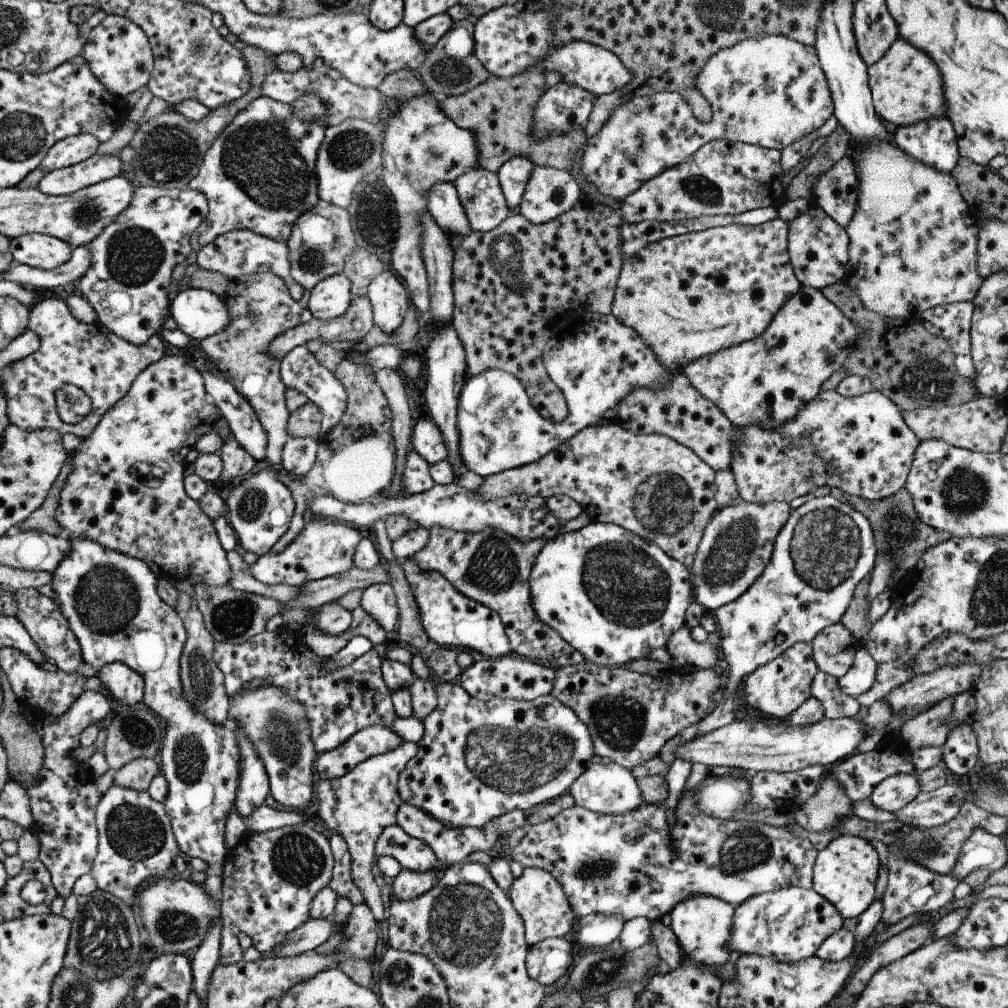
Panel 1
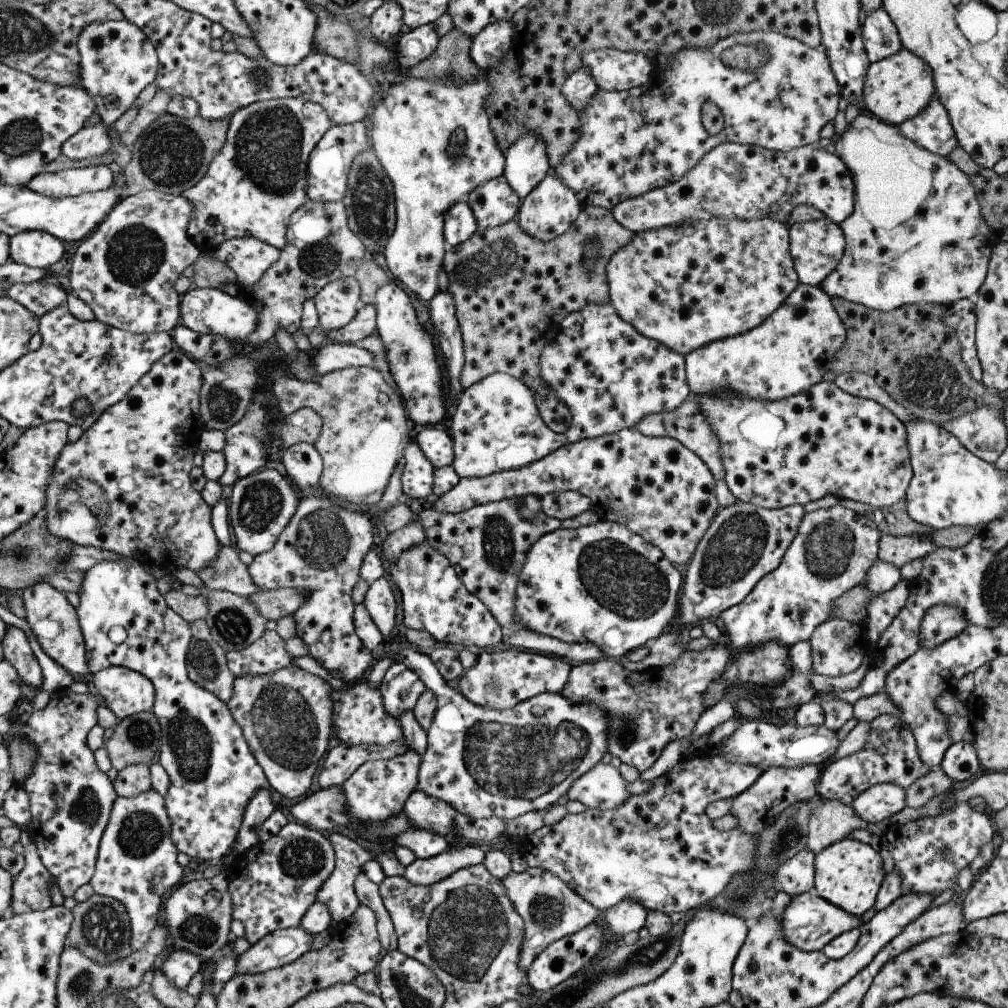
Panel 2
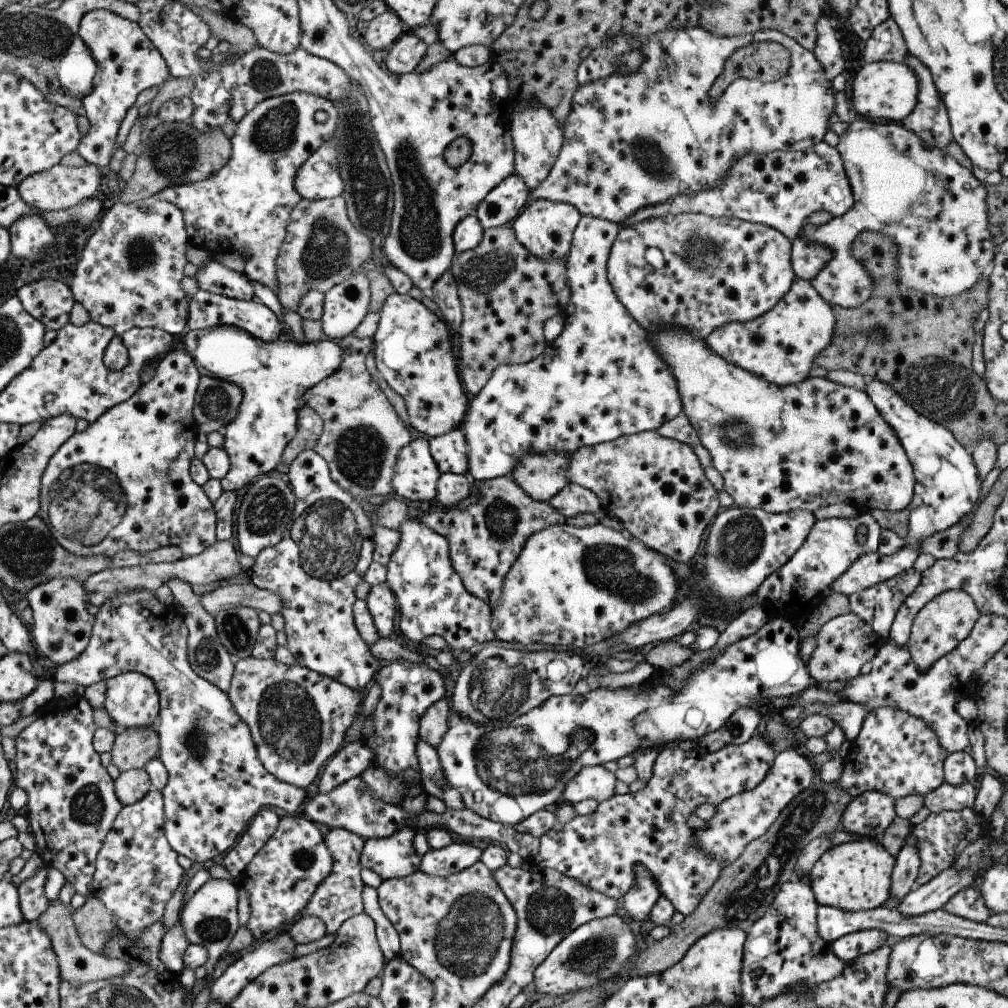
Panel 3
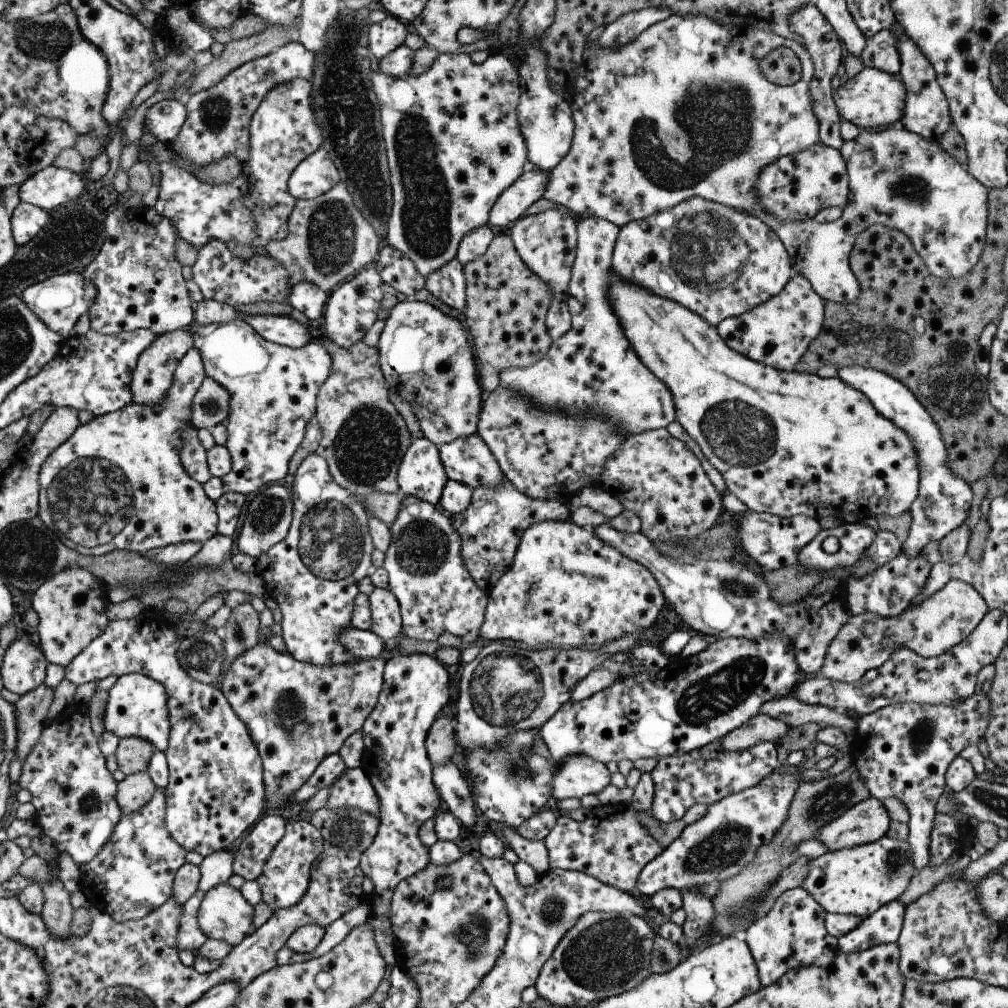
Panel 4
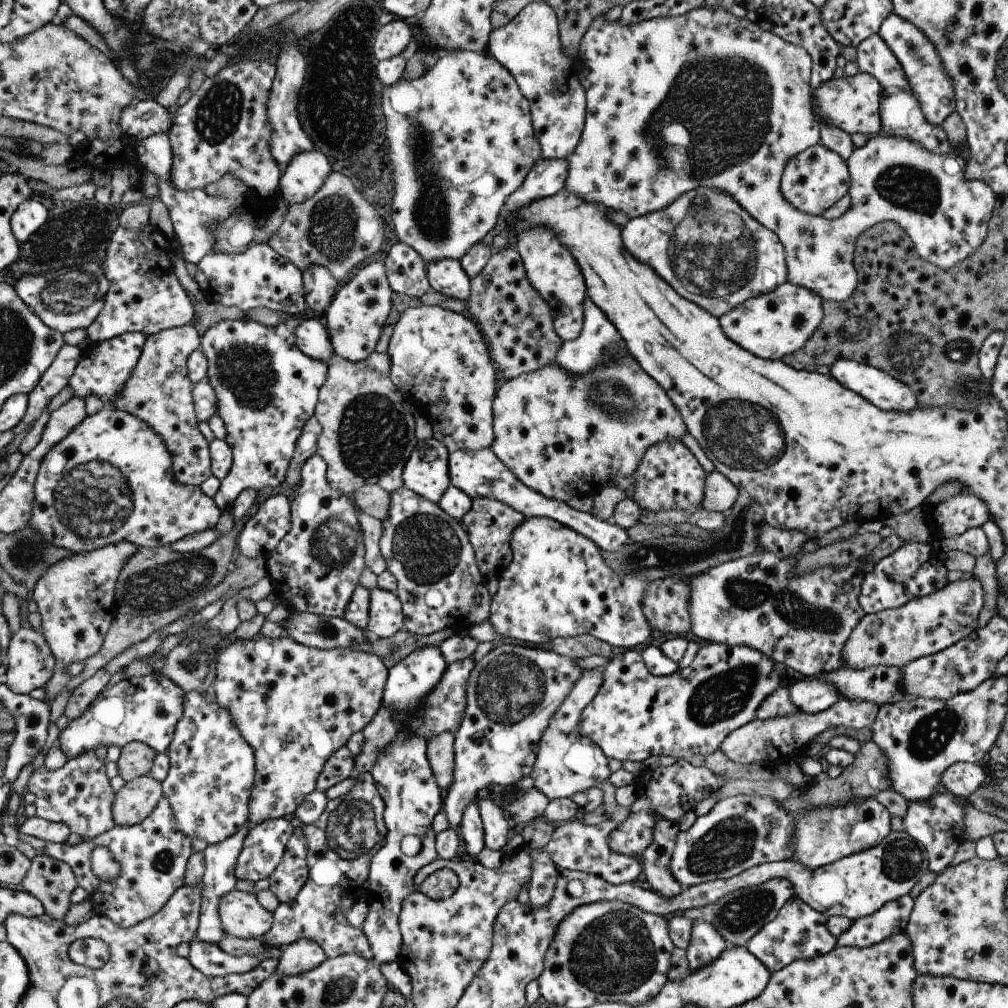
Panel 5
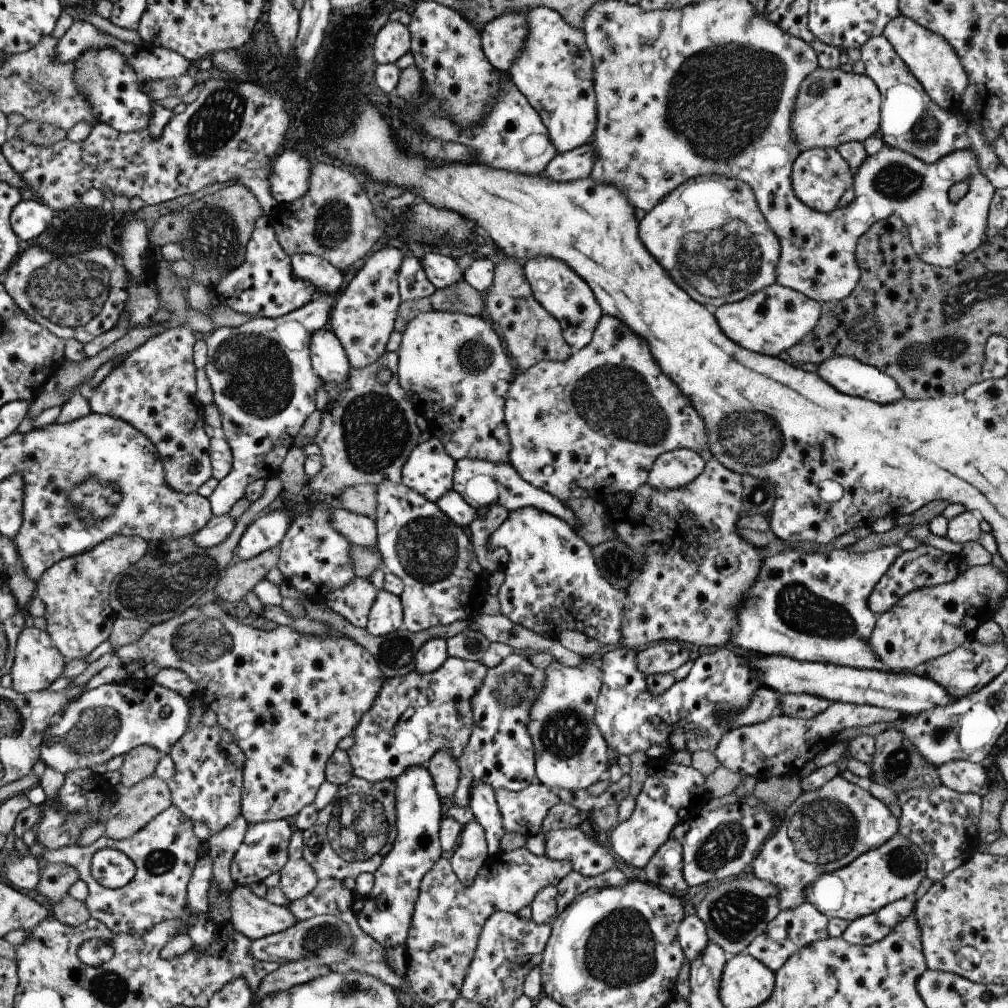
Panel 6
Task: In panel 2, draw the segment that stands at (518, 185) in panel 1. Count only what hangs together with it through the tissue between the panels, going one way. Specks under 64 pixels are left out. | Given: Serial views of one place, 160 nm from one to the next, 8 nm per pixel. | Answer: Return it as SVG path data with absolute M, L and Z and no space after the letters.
M521 134L503 156L502 176L507 186L522 200L541 182L549 170L545 144L537 134Z

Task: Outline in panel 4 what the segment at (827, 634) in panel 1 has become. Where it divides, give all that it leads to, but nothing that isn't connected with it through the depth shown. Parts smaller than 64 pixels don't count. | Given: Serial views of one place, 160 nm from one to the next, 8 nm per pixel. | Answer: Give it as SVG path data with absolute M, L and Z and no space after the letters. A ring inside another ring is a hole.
M951 579L936 593L914 605L908 605L898 615L882 617L872 612L851 615L829 643L817 674L842 683L859 681L865 672L870 668L879 668L890 657L892 651L901 647L923 658L939 656L971 634L987 611L985 601L970 584ZM865 621L875 624L875 632L871 636L861 633L861 623Z

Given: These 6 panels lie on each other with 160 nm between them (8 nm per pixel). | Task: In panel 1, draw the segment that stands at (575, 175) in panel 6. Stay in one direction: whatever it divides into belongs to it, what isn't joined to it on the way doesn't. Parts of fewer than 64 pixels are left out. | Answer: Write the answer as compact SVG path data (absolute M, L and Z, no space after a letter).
M468 169L453 184L473 231L494 229L513 212L505 202L496 173Z

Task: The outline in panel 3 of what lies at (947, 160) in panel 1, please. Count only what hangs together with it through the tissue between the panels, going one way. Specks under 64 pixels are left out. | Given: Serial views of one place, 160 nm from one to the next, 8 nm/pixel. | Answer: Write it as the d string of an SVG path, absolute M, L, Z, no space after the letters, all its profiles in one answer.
M908 52L902 62L913 71L918 89L913 110L899 124L916 134L928 147L944 150L952 141L952 134L946 108L932 83L930 70Z

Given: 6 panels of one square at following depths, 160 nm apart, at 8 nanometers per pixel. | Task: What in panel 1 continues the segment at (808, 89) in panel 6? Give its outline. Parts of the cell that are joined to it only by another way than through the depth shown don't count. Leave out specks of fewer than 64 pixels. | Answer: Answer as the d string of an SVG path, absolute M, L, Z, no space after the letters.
M897 38L887 52L867 67L867 84L875 114L889 128L909 126L929 117L947 116L940 72L920 50Z

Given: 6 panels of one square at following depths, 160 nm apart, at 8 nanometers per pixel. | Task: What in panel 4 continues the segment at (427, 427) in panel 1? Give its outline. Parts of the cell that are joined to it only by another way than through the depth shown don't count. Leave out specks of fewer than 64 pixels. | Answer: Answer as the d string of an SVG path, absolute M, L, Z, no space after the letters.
M475 434L467 438L458 438L450 443L438 446L439 456L446 478L465 486L471 490L475 487L493 488L504 482L504 476L485 443Z

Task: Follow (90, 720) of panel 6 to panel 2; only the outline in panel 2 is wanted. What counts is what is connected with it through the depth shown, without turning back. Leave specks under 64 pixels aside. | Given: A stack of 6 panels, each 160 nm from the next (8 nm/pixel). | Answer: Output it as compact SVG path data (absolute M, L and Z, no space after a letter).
M124 667L99 670L91 676L97 694L115 717L115 721L151 709L153 686L139 672Z

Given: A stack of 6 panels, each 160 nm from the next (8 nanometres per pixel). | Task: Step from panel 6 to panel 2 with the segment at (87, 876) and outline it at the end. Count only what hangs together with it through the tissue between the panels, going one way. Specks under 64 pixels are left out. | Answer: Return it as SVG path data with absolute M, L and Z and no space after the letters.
M147 790L131 797L116 796L109 810L109 820L99 840L93 875L89 880L94 894L99 894L121 902L129 920L129 944L131 951L145 946L151 930L159 924L160 909L166 894L180 883L182 867L177 864L177 850L169 837L170 823L165 811L164 798L155 790Z

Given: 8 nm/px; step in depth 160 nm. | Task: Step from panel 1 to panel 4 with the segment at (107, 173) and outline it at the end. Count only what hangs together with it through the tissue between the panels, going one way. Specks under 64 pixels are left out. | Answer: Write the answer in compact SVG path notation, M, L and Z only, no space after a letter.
M49 165L20 186L20 197L47 211L84 193L85 183L77 172Z

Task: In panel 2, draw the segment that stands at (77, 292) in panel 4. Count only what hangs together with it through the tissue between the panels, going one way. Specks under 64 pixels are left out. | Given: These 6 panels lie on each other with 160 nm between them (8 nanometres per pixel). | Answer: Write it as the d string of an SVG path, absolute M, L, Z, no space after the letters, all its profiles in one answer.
M53 279L33 283L15 283L7 290L7 294L23 304L25 308L29 308L33 314L39 316L39 319L55 306L64 304L67 298L66 293Z

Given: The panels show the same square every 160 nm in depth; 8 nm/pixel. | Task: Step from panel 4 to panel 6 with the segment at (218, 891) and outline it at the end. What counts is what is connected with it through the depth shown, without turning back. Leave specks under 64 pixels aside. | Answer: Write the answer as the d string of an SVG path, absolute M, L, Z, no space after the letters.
M233 886L229 898L230 918L227 924L231 924L233 929L244 934L250 941L281 932L297 923L294 914L286 906L277 906L267 902L265 897L255 896L247 886Z

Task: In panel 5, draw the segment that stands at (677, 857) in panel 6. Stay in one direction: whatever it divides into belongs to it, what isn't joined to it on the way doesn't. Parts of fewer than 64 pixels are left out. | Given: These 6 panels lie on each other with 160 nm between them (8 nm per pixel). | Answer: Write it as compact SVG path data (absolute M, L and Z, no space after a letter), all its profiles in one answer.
M659 818L655 820L652 840L642 852L639 862L641 872L651 890L668 899L679 894L681 889L668 867L679 830L676 823Z

